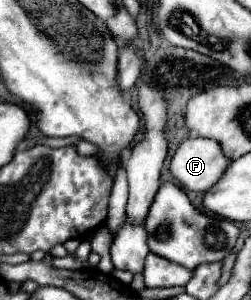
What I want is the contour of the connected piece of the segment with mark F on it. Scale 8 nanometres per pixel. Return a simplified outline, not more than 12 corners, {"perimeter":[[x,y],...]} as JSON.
{"perimeter":[[214,139],[180,143],[170,171],[186,191],[208,191],[230,159]]}

